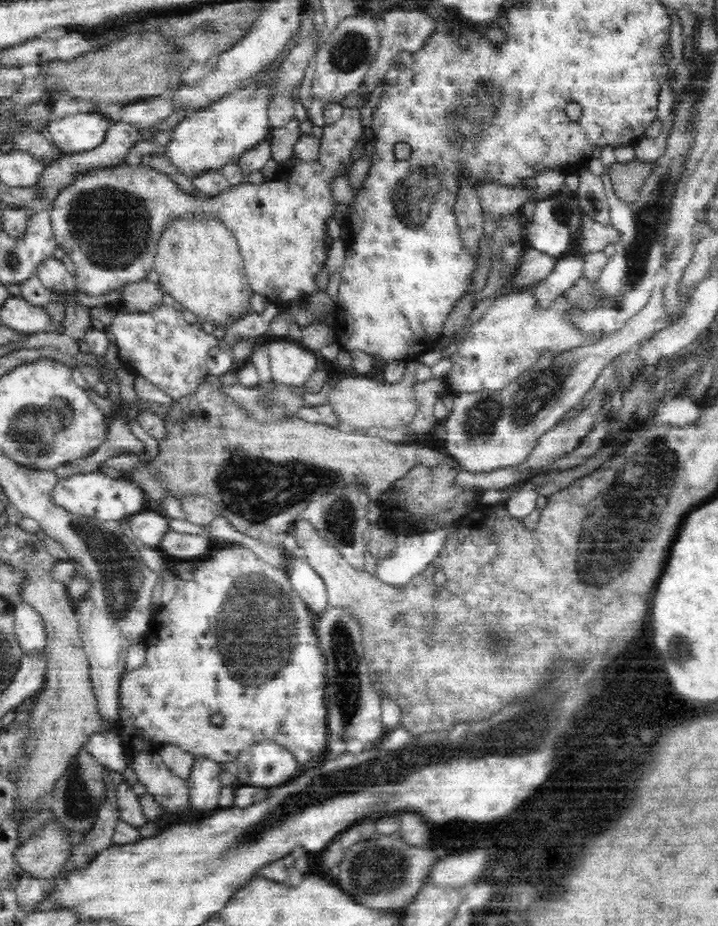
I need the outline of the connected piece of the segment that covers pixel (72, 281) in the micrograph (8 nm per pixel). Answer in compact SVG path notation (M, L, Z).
M54 257L48 258L38 266L36 278L44 288L60 294L75 294L80 291L78 278L68 272L61 260Z

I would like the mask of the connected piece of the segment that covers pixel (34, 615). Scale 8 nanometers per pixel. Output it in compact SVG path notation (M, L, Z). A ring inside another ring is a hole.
M20 600L12 608L14 626L18 639L25 650L45 648L42 617L34 606Z

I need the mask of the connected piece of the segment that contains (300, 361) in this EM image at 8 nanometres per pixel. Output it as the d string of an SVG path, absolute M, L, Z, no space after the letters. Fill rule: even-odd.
M277 340L270 344L272 358L271 374L280 381L304 387L318 370L318 358L301 343Z

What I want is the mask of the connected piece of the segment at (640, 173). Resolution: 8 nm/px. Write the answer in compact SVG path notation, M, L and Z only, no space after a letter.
M636 157L627 164L620 162L612 164L609 174L613 189L620 202L632 206L640 198L641 188L650 171L651 165Z

